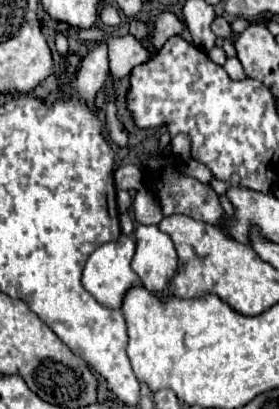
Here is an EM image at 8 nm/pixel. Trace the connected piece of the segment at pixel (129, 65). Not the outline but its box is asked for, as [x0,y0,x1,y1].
[106,35,150,79]

